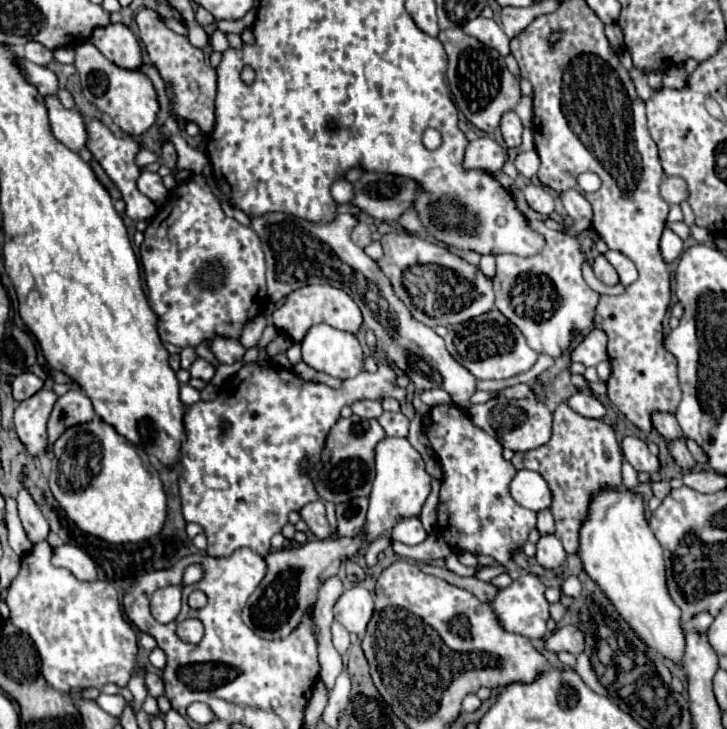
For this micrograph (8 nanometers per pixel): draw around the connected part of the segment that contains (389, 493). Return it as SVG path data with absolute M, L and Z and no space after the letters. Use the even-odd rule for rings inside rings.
M385 436L375 446L375 480L369 496L367 522L363 526L365 540L371 542L379 538L383 532L389 532L399 518L419 516L427 496L431 492L431 478L425 472L425 464L421 454L409 444L407 438L391 438Z

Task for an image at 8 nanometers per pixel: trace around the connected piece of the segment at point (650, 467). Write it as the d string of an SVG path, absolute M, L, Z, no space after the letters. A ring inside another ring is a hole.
M625 436L621 442L625 460L639 472L657 472L659 470L659 460L653 456L645 444L645 440L637 436Z

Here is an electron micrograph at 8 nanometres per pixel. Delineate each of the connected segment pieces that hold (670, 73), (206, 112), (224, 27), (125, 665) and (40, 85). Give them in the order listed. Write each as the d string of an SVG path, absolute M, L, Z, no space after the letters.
M671 66L667 72L663 72L663 86L681 88L685 80L687 80L687 70L683 66Z
M143 8L135 20L139 26L139 36L145 44L145 50L151 62L159 70L161 78L173 86L173 92L175 92L173 114L195 122L203 134L211 134L215 126L215 94L217 94L215 68L205 64L203 52L191 46L185 36L179 36L173 30L169 30L157 10Z
M243 18L243 20L219 20L217 22L217 28L221 30L221 32L235 32L235 34L241 34L241 30L247 26L247 20Z
M47 542L35 544L33 550L23 556L21 570L13 584L9 586L9 594L5 598L9 610L11 610L11 622L27 632L31 640L35 642L35 648L41 658L41 670L49 686L55 690L67 692L67 690L85 690L89 686L105 686L107 682L113 682L117 686L127 686L131 672L135 668L135 656L137 656L137 634L133 626L125 620L119 598L115 588L109 582L93 580L93 582L81 582L65 568L55 568L51 564L53 550Z
M19 58L19 64L21 68L25 70L25 76L29 78L29 82L39 90L41 96L47 96L47 94L55 94L59 92L59 82L57 82L57 76L55 72L51 72L49 68L43 68L43 66L37 66L25 58Z

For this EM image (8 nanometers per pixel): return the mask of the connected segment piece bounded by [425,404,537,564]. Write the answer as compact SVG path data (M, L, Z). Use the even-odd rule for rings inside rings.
M455 404L433 406L425 432L443 470L437 502L439 536L457 554L487 554L499 564L507 564L527 542L527 534L537 522L537 512L519 506L509 494L509 482L515 474L513 464L503 460L499 442L477 428Z

